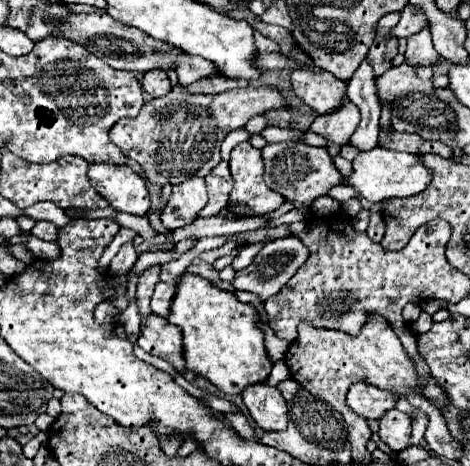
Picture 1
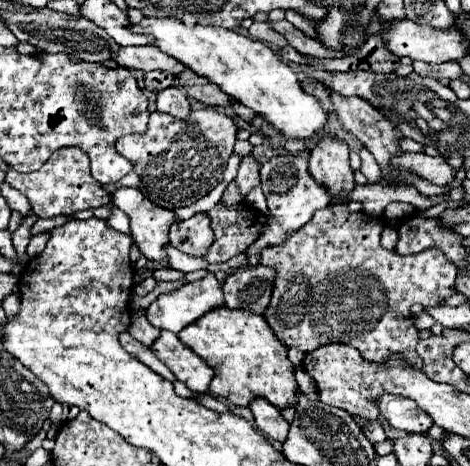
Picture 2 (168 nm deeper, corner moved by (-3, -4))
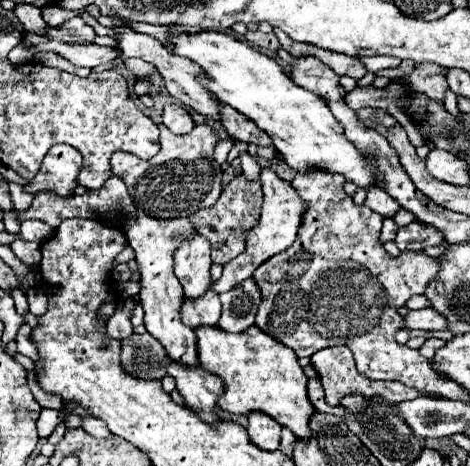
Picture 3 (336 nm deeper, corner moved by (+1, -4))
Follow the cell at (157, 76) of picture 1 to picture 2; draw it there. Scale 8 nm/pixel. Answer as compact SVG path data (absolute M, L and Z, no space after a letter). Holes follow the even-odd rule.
M169 86L169 88L161 90L161 92L157 92L157 110L167 112L167 114L171 114L175 118L187 120L189 112L191 112L191 106L189 106L187 96L183 94L181 88Z

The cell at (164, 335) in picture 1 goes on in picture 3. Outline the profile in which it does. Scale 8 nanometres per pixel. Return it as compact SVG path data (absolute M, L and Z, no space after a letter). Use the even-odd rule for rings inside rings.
M177 362L169 364L167 374L175 378L177 390L185 398L185 406L195 410L203 422L215 426L219 422L215 406L223 394L221 380L203 368L189 368Z

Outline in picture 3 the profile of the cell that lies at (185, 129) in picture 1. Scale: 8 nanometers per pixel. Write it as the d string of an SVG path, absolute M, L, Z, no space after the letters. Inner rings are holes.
M163 124L159 130L161 150L157 156L141 160L129 152L115 152L111 158L111 172L125 182L135 208L153 218L185 218L201 208L213 206L223 190L223 170L213 160L217 146L215 132L207 124L195 126L193 132L185 136L171 134Z

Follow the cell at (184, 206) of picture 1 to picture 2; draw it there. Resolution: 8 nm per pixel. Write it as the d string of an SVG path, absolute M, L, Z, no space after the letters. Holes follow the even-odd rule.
M197 212L189 220L175 222L173 230L169 230L169 242L181 252L187 252L193 256L205 256L207 248L213 242L209 216L205 212Z

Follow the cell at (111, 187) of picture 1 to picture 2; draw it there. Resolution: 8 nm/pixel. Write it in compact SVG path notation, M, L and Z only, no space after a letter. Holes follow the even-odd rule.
M121 186L113 192L113 206L123 210L131 220L131 236L139 250L157 262L167 262L163 246L169 242L169 226L177 222L171 210L155 206L137 188Z

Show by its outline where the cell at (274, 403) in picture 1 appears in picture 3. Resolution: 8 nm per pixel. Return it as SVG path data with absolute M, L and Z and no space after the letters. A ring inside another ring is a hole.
M253 412L249 414L249 426L247 426L249 440L261 448L261 450L277 450L279 448L279 436L281 436L281 426L269 418L263 412Z

